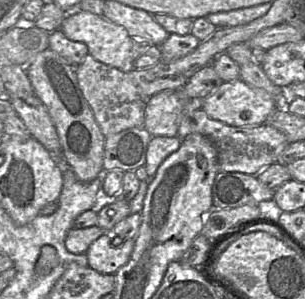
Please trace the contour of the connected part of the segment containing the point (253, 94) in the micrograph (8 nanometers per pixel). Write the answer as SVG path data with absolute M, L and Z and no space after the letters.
M236 79L223 82L200 101L200 107L210 118L230 126L258 126L265 123L276 102L265 90Z

